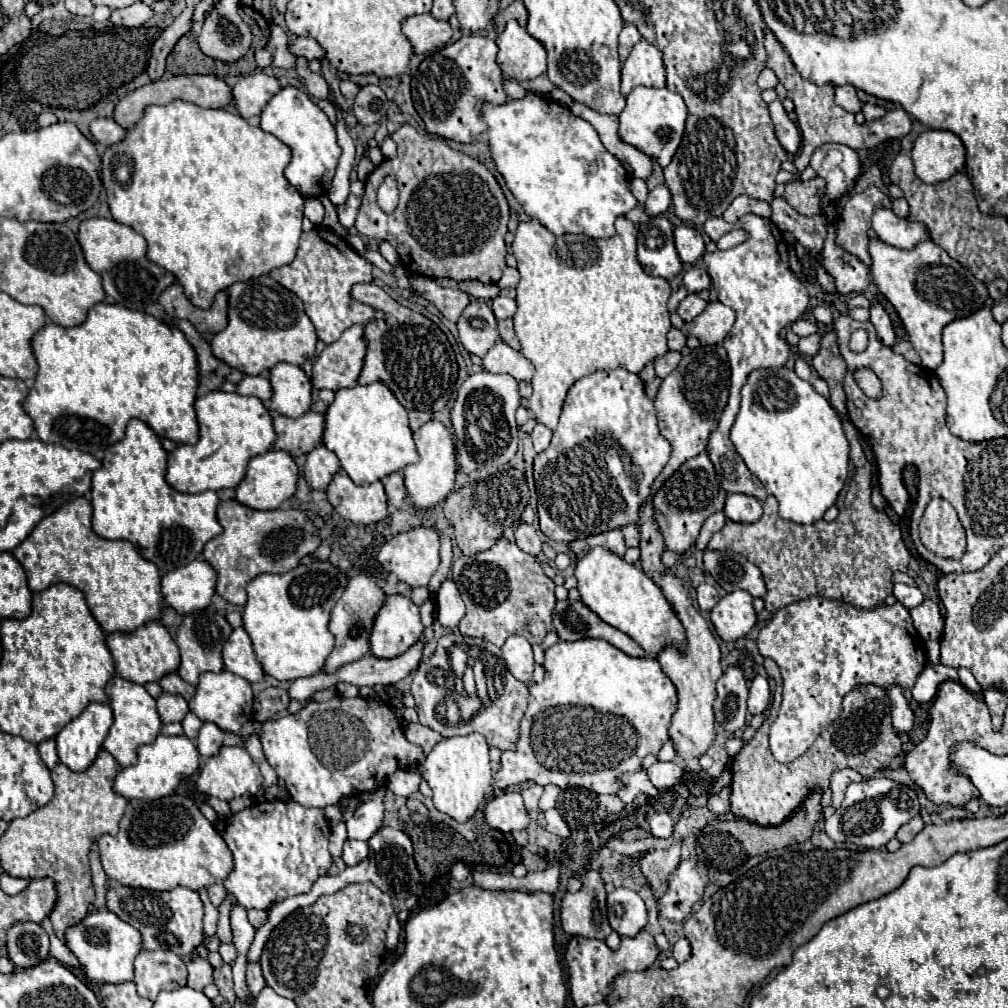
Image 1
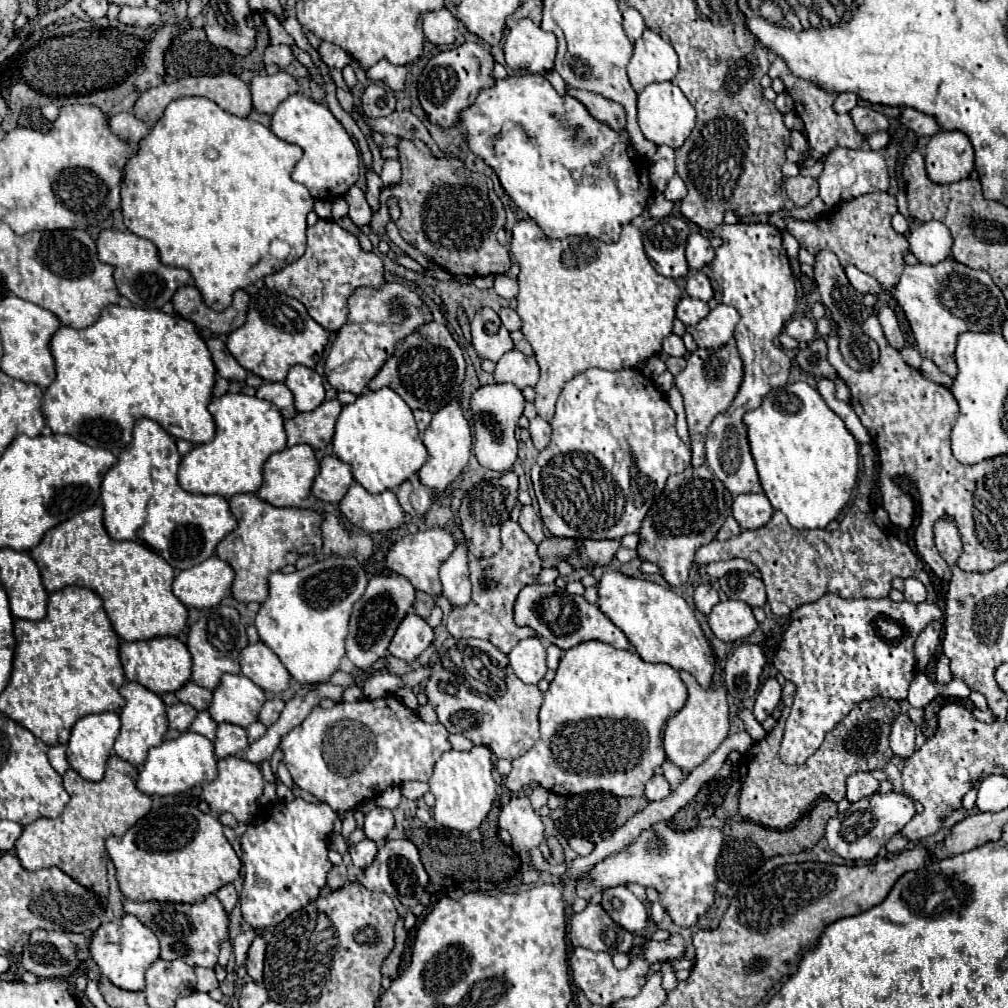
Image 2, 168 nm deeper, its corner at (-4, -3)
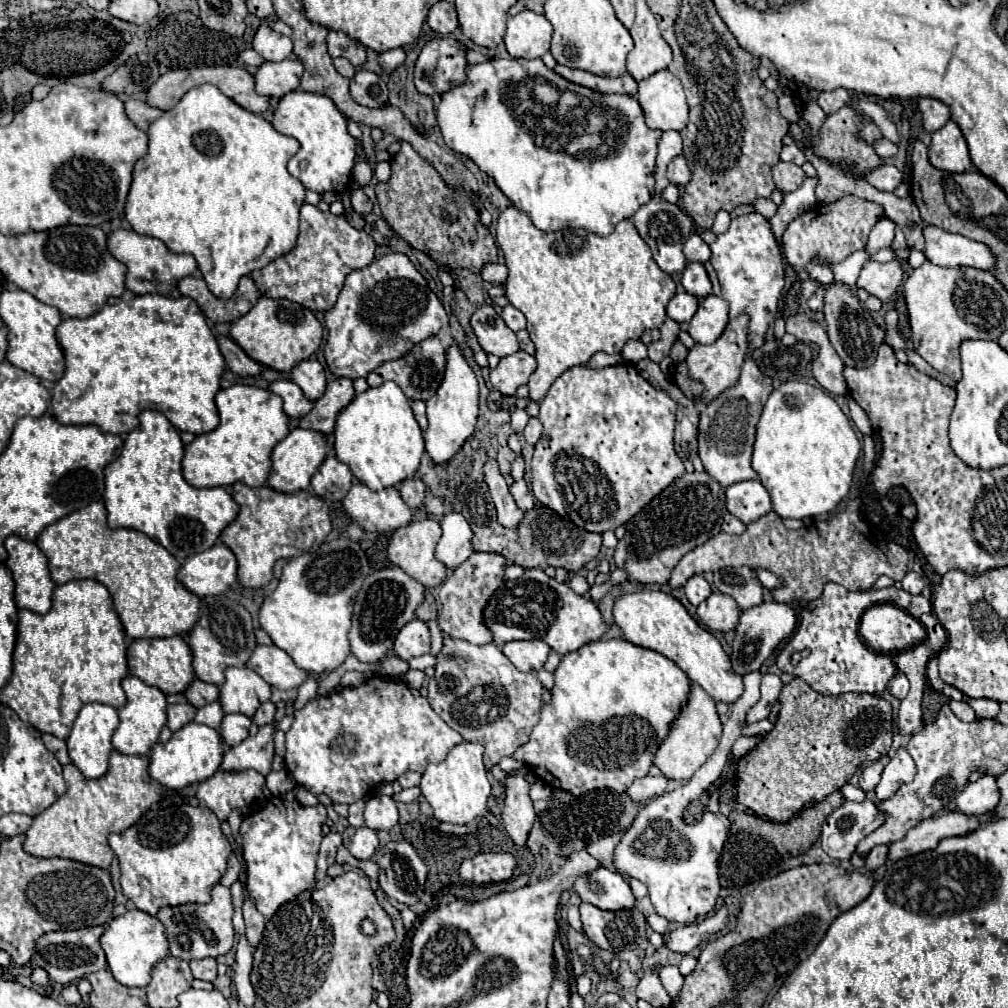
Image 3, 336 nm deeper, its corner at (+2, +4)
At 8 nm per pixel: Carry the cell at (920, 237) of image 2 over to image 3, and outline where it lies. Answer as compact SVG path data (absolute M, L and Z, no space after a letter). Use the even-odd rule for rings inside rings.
M927 225L923 235L927 241L925 255L935 265L973 267L979 271L995 271L997 269L997 257L985 243L967 239L963 235L947 233L935 225Z

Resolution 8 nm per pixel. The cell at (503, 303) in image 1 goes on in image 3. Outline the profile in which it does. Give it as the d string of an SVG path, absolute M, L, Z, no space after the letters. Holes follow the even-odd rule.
M513 305L503 307L501 317L503 317L503 321L509 325L509 329L513 329L513 331L521 331L521 329L525 329L527 319L525 319L525 315L523 315L519 309L515 309Z

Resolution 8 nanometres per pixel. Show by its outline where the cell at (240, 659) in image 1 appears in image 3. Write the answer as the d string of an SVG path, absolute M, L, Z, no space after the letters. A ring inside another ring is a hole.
M257 645L247 667L259 673L269 685L283 689L283 691L299 689L307 679L307 671L299 669L293 663L293 659L275 645L271 647Z

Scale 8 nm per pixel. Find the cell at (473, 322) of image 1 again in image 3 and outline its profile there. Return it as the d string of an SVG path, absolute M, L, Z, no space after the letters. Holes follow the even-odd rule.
M491 305L479 307L471 317L473 331L479 339L479 345L497 357L507 357L519 351L515 333L505 325L501 315Z

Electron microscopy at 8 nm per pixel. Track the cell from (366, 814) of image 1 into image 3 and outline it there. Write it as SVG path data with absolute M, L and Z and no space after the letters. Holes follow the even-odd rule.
M375 795L365 807L365 825L373 831L389 831L399 821L397 805L387 795Z

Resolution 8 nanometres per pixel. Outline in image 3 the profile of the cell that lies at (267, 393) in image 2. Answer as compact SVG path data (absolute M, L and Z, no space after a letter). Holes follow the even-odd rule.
M275 381L271 383L271 391L283 399L283 409L289 417L301 419L313 409L313 401L309 401L303 395L301 387L293 381Z

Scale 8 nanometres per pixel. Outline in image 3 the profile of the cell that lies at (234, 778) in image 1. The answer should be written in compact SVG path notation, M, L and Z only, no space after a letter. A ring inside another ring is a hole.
M253 769L241 773L217 771L199 785L199 807L207 807L219 817L219 821L227 821L233 809L243 809L253 803L261 795L263 785L265 777Z

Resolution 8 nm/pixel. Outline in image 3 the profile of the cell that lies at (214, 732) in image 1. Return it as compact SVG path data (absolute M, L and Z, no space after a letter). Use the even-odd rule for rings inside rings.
M235 713L235 715L225 715L219 733L223 741L229 747L233 747L233 745L239 745L249 735L249 727L251 727L251 719L247 715Z

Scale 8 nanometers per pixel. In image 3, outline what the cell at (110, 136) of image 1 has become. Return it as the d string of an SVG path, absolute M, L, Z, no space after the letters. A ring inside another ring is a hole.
M135 99L125 101L125 111L127 111L127 117L131 117L131 121L133 121L139 129L143 129L143 131L147 131L149 125L163 115L161 109L149 105L149 103L145 103L145 101L135 101Z

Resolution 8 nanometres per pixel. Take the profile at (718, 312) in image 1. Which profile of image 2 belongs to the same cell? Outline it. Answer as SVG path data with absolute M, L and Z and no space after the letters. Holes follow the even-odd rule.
M717 304L705 320L701 320L695 330L693 338L699 348L721 348L727 344L729 338L733 338L735 326L739 322L739 312L733 306Z

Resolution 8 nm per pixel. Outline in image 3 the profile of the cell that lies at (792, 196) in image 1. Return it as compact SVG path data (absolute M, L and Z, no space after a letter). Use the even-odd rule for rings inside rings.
M779 161L775 167L773 167L773 181L777 185L777 189L781 189L783 193L789 193L789 191L795 191L803 181L805 181L805 173L799 165L795 163L785 163L785 161Z

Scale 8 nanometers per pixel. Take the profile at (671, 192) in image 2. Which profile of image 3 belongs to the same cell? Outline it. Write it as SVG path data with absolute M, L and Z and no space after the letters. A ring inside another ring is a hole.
M683 155L673 157L673 161L671 161L669 167L667 167L667 177L669 177L669 181L675 183L675 185L685 185L685 183L689 183L689 179L691 179L691 169L689 169L689 165L687 165L687 161L685 161Z

